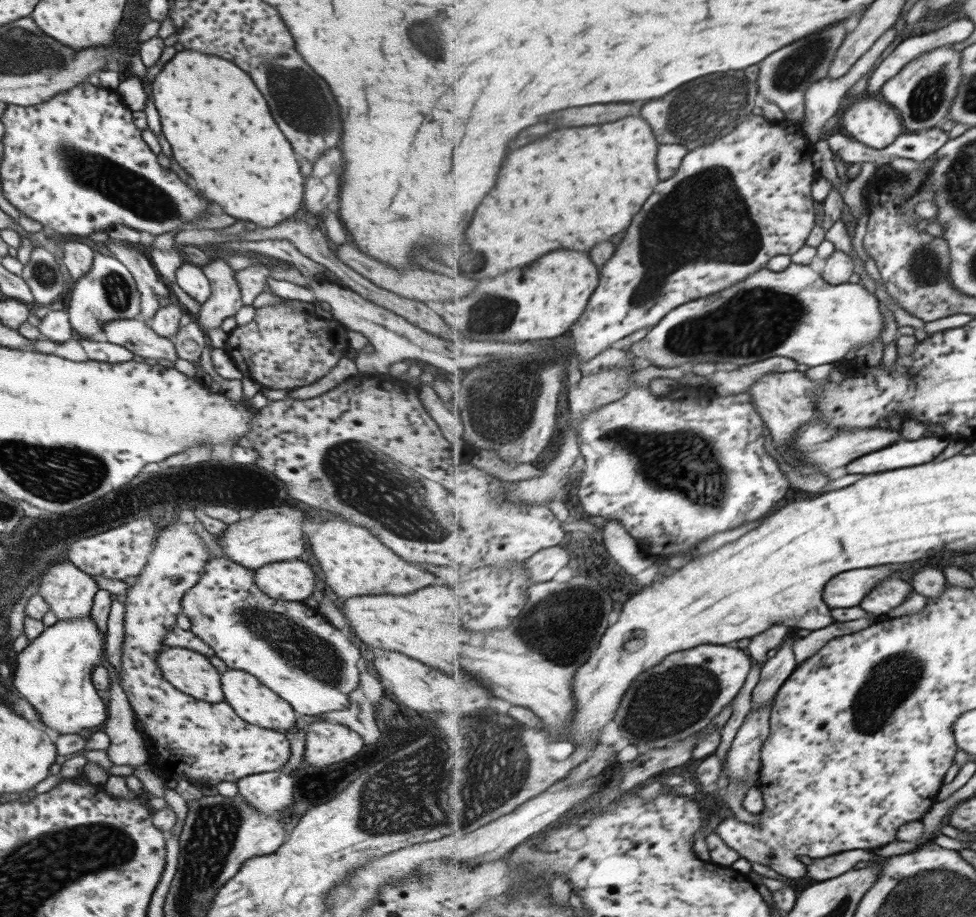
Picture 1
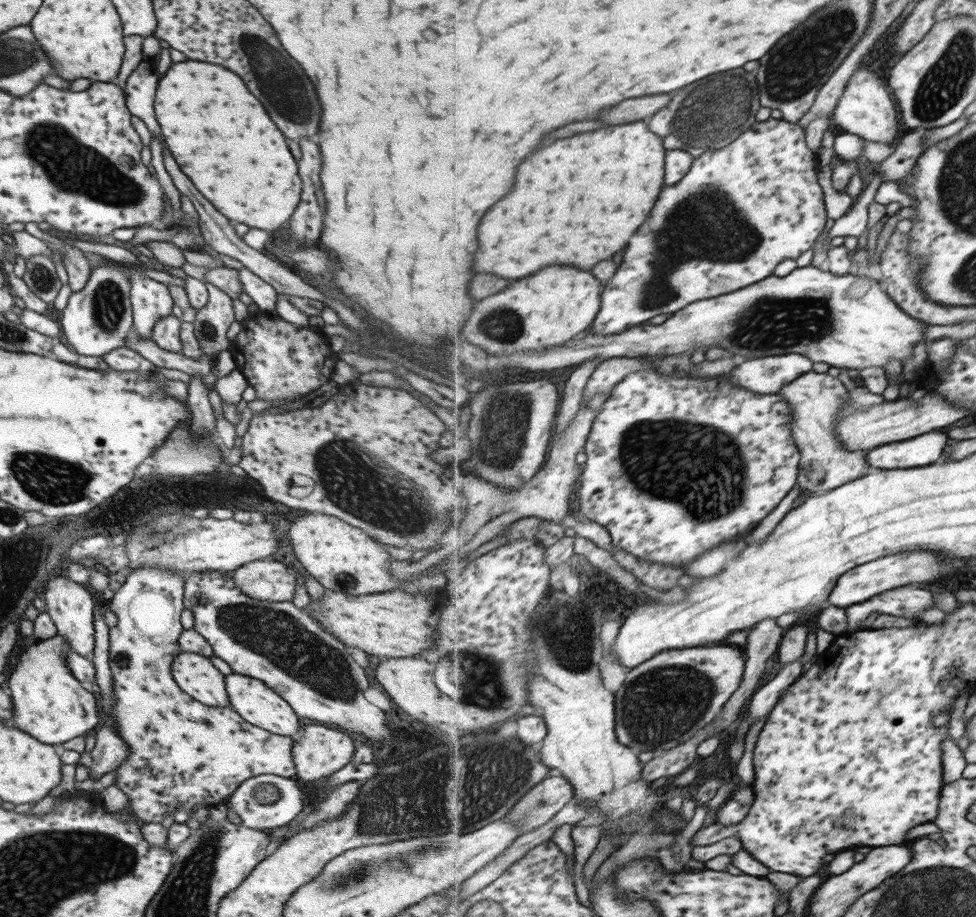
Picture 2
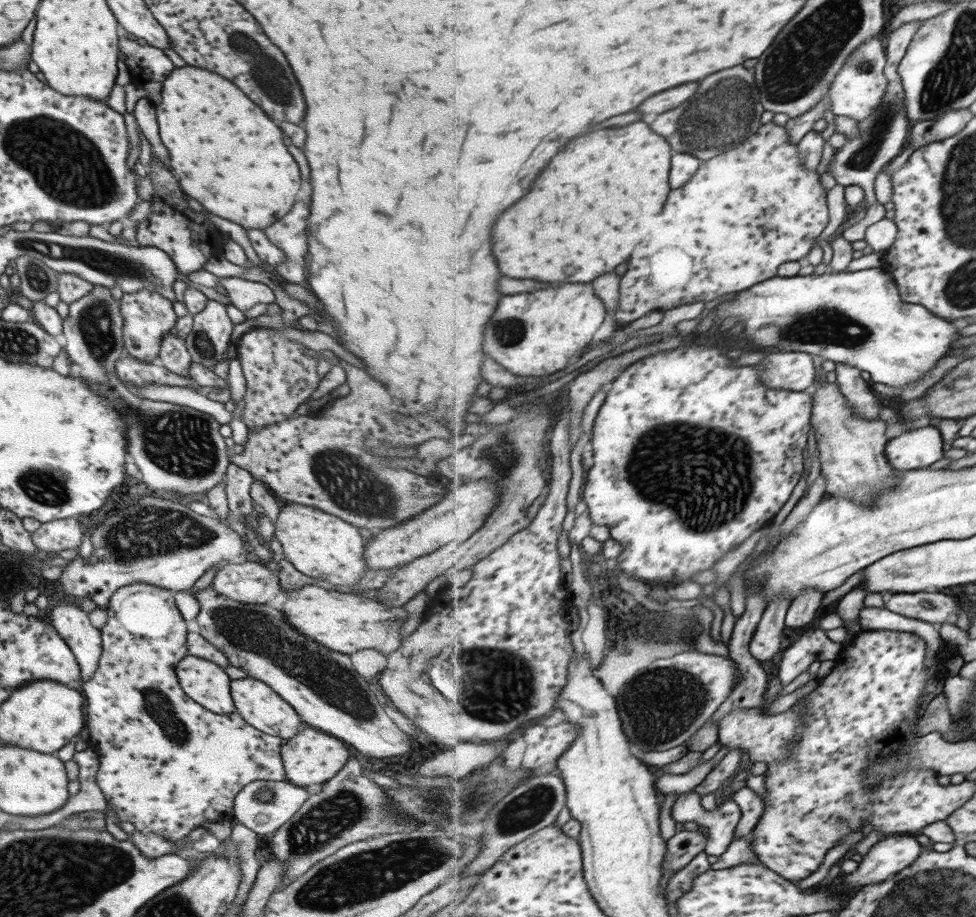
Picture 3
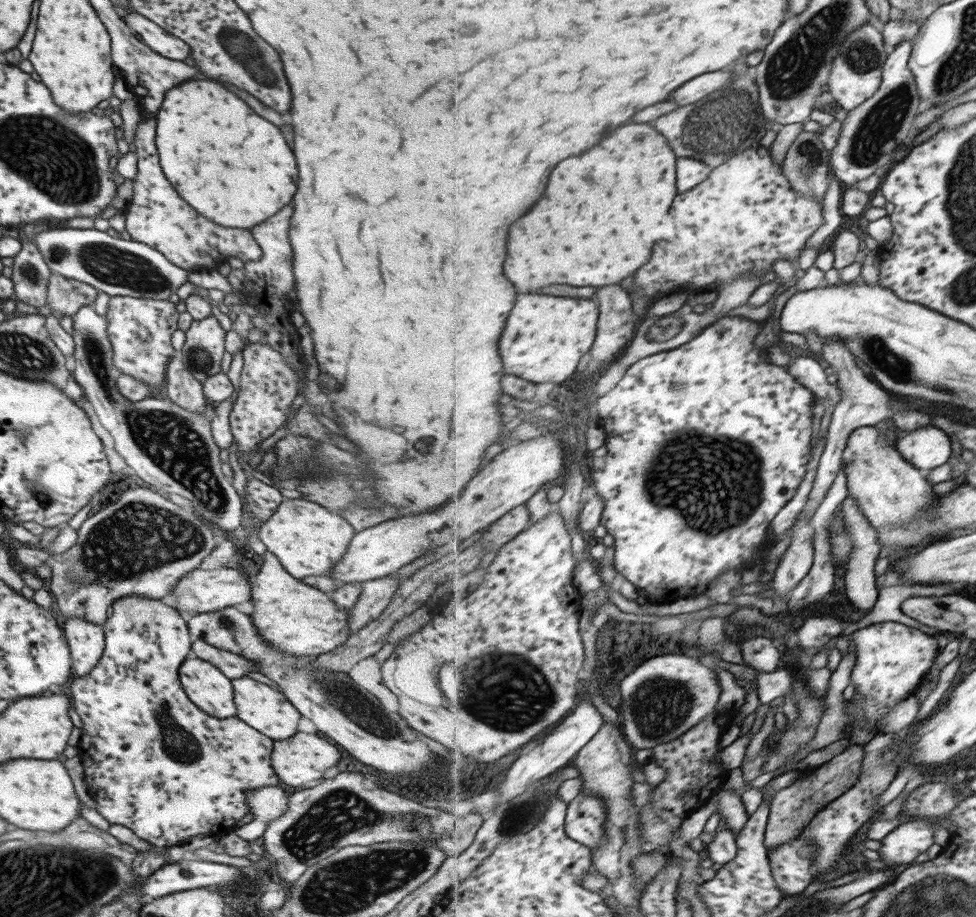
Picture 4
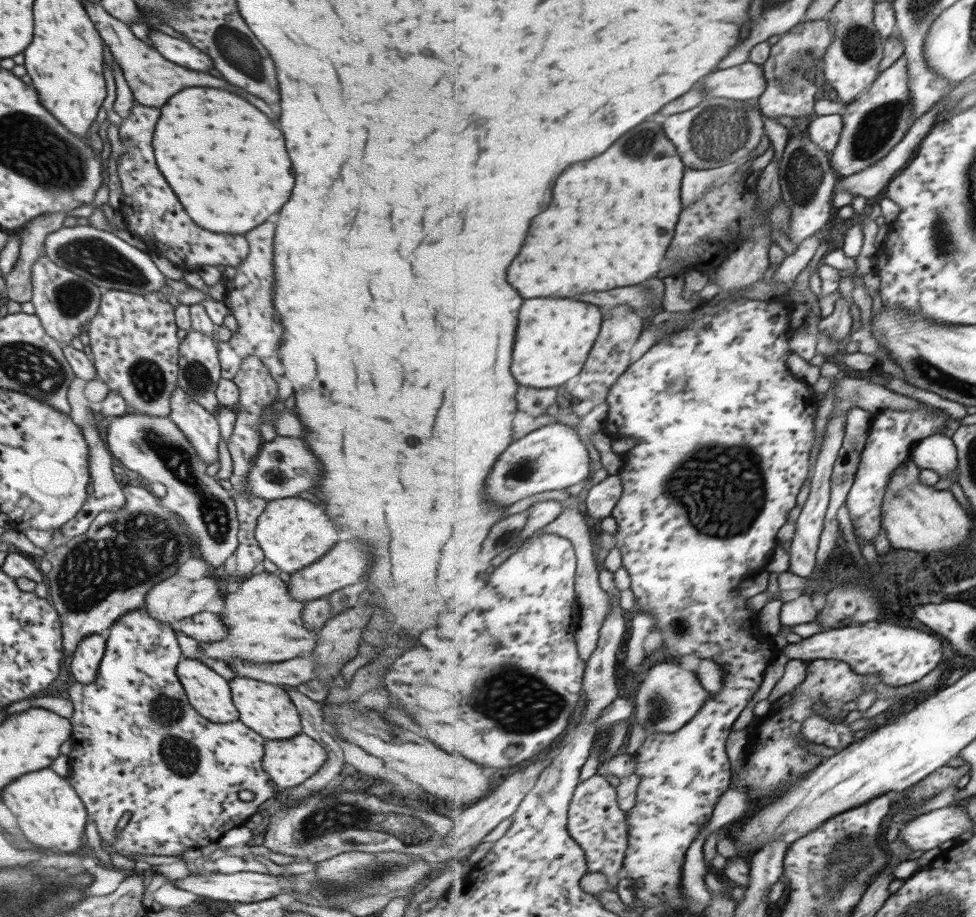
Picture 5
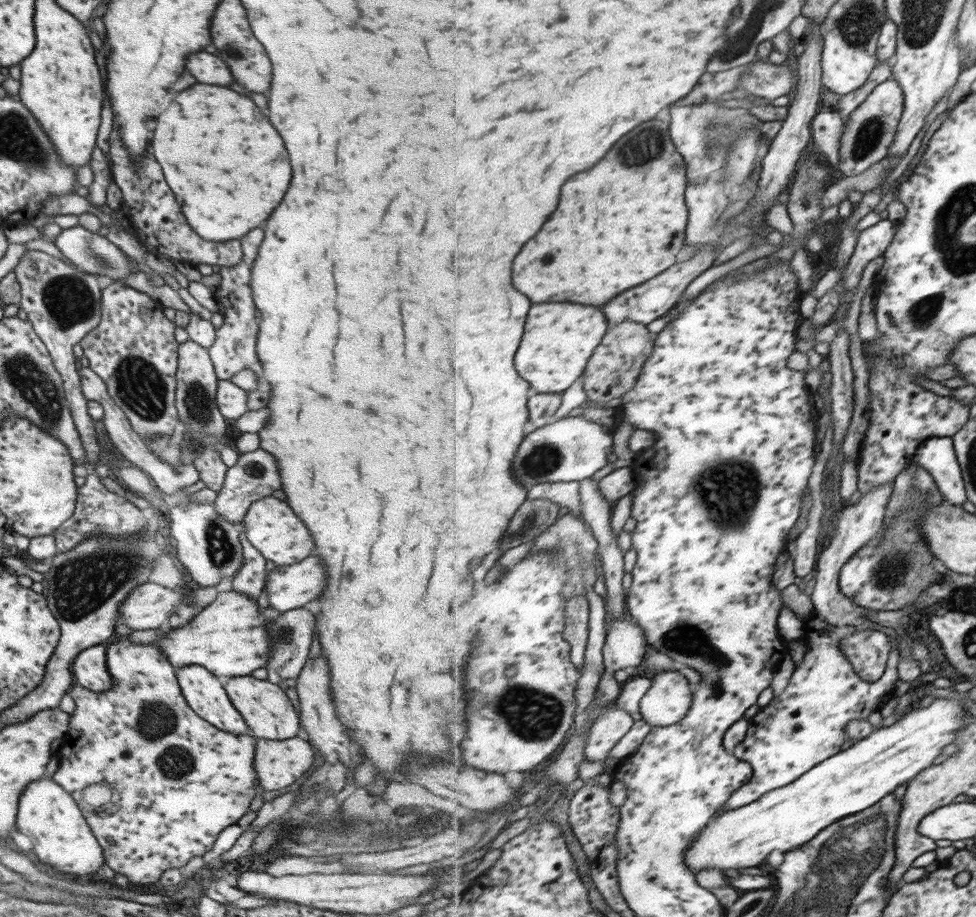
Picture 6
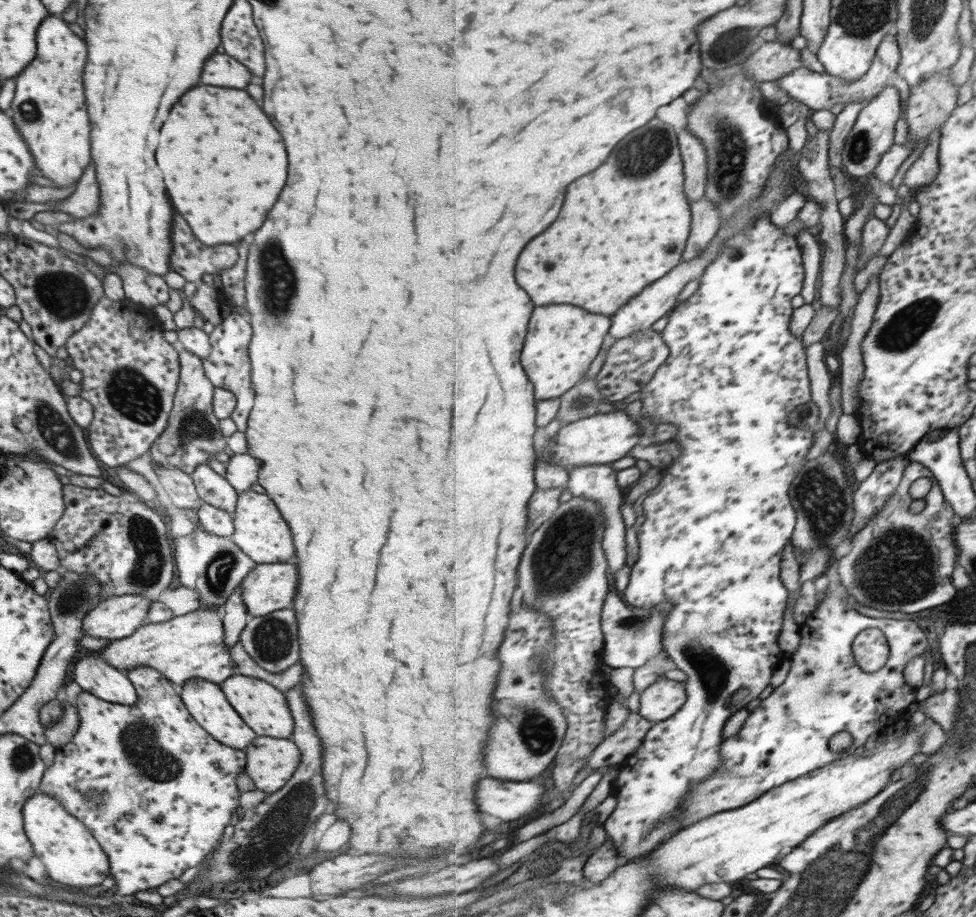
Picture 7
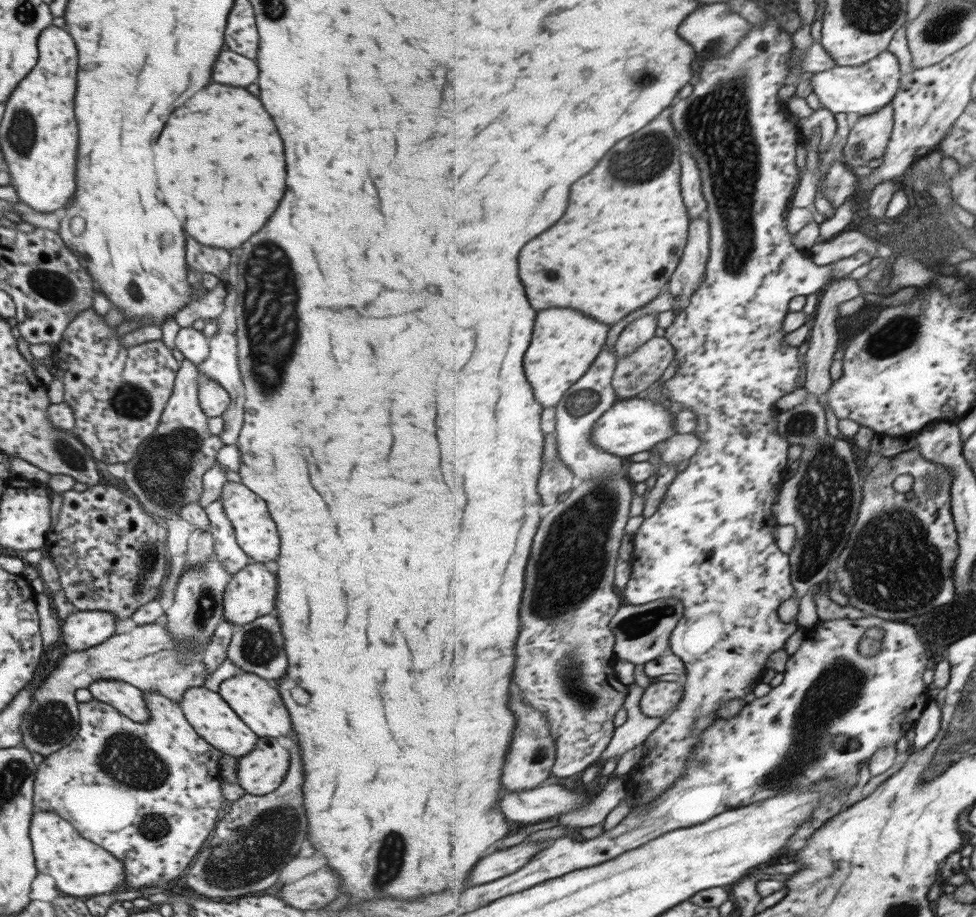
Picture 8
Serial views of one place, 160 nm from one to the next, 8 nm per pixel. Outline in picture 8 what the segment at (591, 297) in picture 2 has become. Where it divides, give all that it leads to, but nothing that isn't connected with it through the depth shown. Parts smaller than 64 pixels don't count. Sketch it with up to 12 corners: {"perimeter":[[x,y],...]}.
{"perimeter":[[573,308],[539,312],[525,356],[543,408],[593,367],[611,326]]}

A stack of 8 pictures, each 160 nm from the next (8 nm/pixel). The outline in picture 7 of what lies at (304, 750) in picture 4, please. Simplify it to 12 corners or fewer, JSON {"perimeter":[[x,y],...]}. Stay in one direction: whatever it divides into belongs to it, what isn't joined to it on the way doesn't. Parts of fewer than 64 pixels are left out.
{"perimeter":[[256,736],[243,750],[244,773],[275,792],[299,764],[289,739]]}

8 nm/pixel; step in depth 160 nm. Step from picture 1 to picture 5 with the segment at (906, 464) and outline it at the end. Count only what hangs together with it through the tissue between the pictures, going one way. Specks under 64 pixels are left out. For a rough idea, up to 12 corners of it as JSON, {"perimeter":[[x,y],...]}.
{"perimeter":[[950,435],[918,440],[911,457],[921,469],[955,478],[959,460]]}

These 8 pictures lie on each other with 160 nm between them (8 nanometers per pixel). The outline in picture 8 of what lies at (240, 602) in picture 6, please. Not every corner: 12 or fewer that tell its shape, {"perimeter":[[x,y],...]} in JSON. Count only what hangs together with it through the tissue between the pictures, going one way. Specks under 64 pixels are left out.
{"perimeter":[[161,621],[69,652],[35,689],[19,746],[42,757],[78,731],[73,694],[119,680],[178,703],[207,680],[204,648]]}

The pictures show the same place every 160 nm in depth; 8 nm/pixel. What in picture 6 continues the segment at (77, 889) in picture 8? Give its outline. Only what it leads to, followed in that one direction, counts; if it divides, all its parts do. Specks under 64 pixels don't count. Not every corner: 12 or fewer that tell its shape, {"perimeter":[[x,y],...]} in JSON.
{"perimeter":[[49,776],[17,799],[16,830],[63,874],[104,864],[72,796]]}

